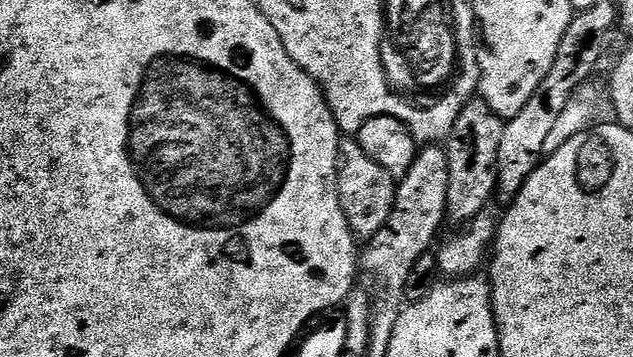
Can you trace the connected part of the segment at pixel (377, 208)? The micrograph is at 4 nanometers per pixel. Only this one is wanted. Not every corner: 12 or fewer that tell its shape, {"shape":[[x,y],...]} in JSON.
{"shape":[[357,139],[341,142],[337,194],[349,228],[387,223],[397,187]]}

